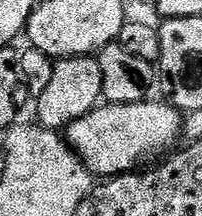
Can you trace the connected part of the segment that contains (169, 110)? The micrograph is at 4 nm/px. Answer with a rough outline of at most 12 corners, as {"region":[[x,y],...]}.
{"region":[[166,101],[100,104],[65,141],[104,179],[181,138]]}

